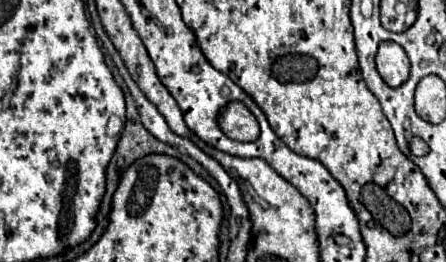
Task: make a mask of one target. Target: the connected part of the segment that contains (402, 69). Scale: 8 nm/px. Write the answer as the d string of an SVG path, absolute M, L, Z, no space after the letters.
M384 41L378 47L376 55L376 65L380 77L390 85L390 87L400 87L408 75L410 75L410 61L404 49L394 43L394 41Z

